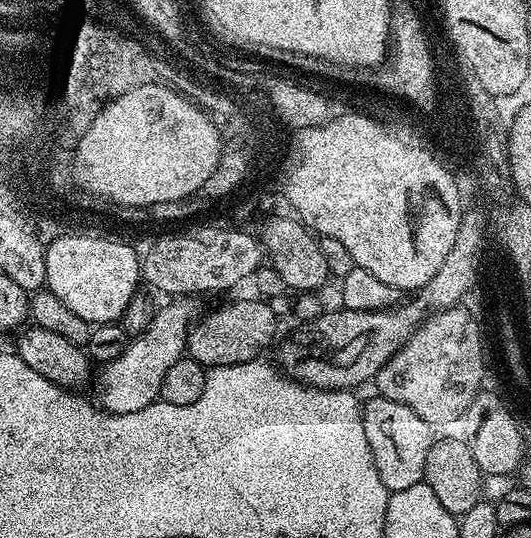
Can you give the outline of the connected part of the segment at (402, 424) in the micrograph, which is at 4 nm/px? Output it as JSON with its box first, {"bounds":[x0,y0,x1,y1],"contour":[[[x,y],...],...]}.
{"bounds":[362,396,436,492],"contour":[[[381,396],[365,399],[362,407],[364,420],[364,436],[368,436],[368,448],[372,452],[372,460],[376,464],[376,472],[380,480],[384,480],[384,488],[391,492],[412,488],[412,484],[423,481],[424,464],[428,460],[430,446],[436,440],[432,427],[412,408],[400,404],[396,400],[388,400]]]}

